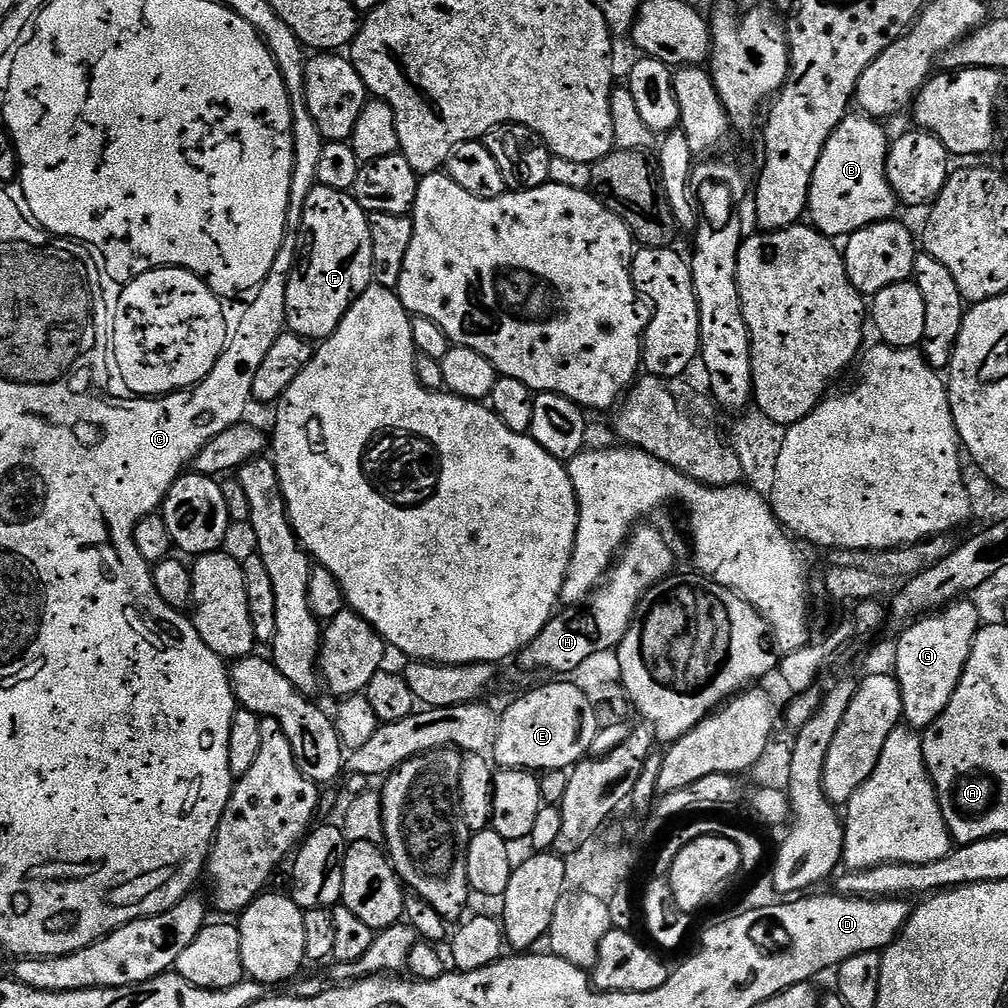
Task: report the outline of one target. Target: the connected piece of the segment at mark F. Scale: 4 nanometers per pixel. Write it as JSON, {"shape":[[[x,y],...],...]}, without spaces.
{"shape":[[[317,184],[310,190],[310,198],[306,198],[306,206],[304,207],[304,216],[300,219],[300,250],[298,259],[292,273],[290,274],[290,282],[286,286],[286,328],[287,331],[294,333],[313,342],[323,342],[327,340],[330,334],[334,334],[334,330],[338,330],[338,326],[342,322],[342,318],[352,309],[354,303],[360,295],[367,290],[373,283],[372,278],[372,247],[370,246],[370,226],[368,225],[369,213],[362,210],[362,206],[358,206],[358,202],[348,192],[339,192],[338,190],[330,190],[326,186]]]}

